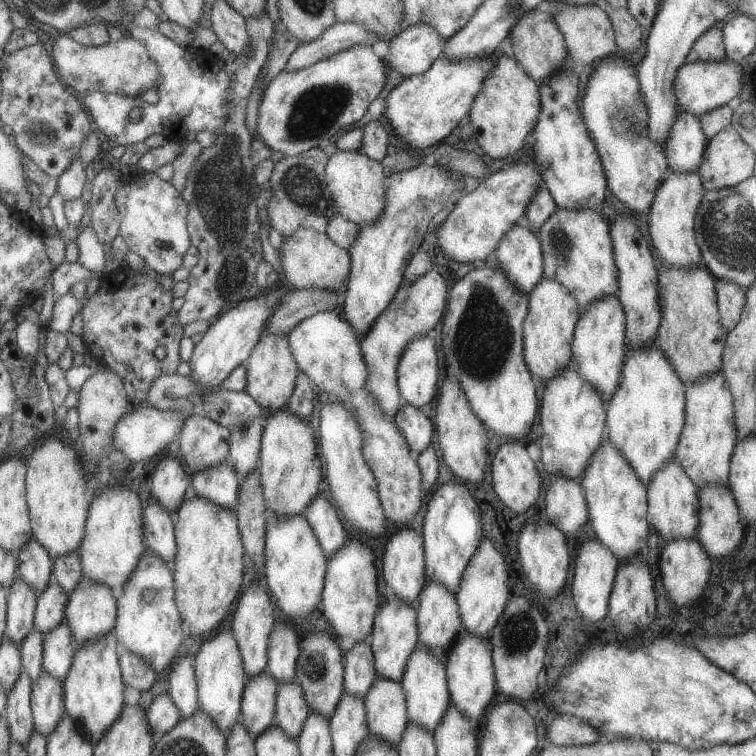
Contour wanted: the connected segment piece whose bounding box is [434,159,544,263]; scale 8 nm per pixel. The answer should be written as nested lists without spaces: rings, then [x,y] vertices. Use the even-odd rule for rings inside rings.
[[[531,159],[527,164],[518,162],[512,168],[492,173],[473,192],[464,192],[457,196],[450,209],[438,220],[440,228],[434,236],[438,236],[442,252],[456,262],[486,262],[510,227],[516,223],[524,223],[527,204],[542,184],[544,182],[541,171]]]

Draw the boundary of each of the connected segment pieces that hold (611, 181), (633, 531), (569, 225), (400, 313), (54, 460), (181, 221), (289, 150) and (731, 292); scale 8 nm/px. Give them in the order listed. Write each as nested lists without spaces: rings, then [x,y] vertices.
[[[612,55],[602,59],[590,74],[586,84],[586,92],[582,100],[582,116],[586,128],[594,140],[599,152],[608,186],[618,198],[626,212],[649,212],[658,187],[670,174],[665,149],[660,143],[655,143],[649,134],[649,112],[639,85],[638,66],[625,68],[618,57]]]
[[[604,438],[597,451],[590,457],[588,466],[580,478],[585,490],[589,518],[596,536],[620,561],[633,559],[647,546],[647,486],[627,463],[622,451],[611,440]]]
[[[558,207],[541,224],[539,239],[543,250],[543,276],[563,284],[579,302],[579,312],[585,311],[593,300],[617,295],[618,269],[614,260],[609,220],[596,209],[567,209]]]
[[[428,271],[414,282],[404,282],[396,291],[394,298],[385,311],[378,315],[368,332],[360,339],[362,354],[368,367],[366,388],[382,407],[383,414],[394,419],[402,402],[404,402],[397,381],[397,366],[402,351],[405,351],[409,340],[426,335],[434,329],[445,315],[449,299],[448,284],[438,272]]]
[[[46,436],[28,455],[25,485],[31,520],[32,536],[46,548],[50,556],[78,550],[85,535],[89,501],[86,499],[86,480],[76,446],[70,446],[57,437]]]
[[[147,173],[144,178],[129,176],[128,181],[123,182],[115,194],[116,206],[118,207],[121,221],[119,233],[126,241],[129,250],[136,252],[143,258],[143,262],[157,273],[172,275],[181,266],[182,257],[190,248],[191,238],[187,229],[188,204],[183,199],[182,193],[170,182],[162,180],[156,173]]]
[[[356,45],[326,57],[323,61],[297,71],[282,71],[265,88],[259,104],[256,139],[262,139],[276,152],[291,157],[327,143],[336,132],[358,122],[368,112],[370,103],[386,84],[386,60],[378,57],[372,45]]]
[[[715,279],[715,281],[721,321],[730,332],[740,320],[746,302],[745,289],[727,279]]]

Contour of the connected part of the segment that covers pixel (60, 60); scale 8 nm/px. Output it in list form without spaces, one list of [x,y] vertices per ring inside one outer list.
[[[126,33],[119,40],[99,47],[80,44],[64,34],[55,40],[51,59],[62,82],[72,86],[81,96],[90,91],[100,91],[137,97],[150,88],[157,88],[159,70],[155,60],[151,58],[143,42]]]

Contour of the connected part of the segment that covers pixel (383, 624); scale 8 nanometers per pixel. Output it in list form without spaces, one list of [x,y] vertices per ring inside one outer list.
[[[388,595],[380,612],[374,617],[374,626],[369,641],[378,675],[401,682],[409,656],[419,643],[415,605],[396,596]]]

